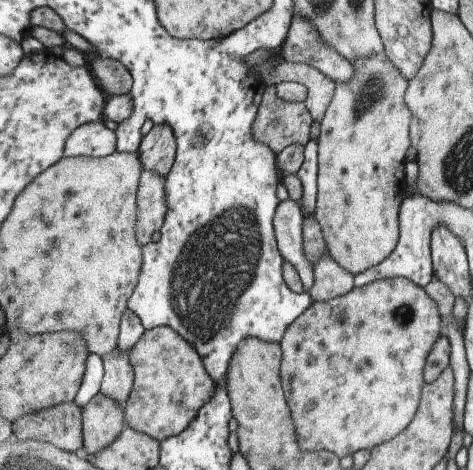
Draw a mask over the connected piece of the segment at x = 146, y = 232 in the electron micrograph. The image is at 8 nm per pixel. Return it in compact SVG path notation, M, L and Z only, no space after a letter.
M143 170L140 175L136 195L137 219L135 234L140 246L152 240L152 236L162 228L167 211L165 180L154 171Z

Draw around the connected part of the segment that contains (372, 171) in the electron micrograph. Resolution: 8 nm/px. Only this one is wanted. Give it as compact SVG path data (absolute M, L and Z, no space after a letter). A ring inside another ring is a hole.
M376 55L365 56L364 59L357 59L354 62L355 73L347 83L338 83L335 86L334 96L320 122L321 129L316 140L317 146L317 201L313 215L321 226L323 237L325 238L330 256L349 273L356 276L359 272L382 262L394 250L399 239L399 210L408 186L406 185L404 163L406 150L410 148L411 112L404 102L405 90L407 89L407 78L400 74L400 71L392 64L386 56Z

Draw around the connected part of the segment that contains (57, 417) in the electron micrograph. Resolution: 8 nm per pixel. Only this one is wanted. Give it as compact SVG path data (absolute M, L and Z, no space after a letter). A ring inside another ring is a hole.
M62 402L50 409L25 414L13 423L13 439L42 441L75 453L83 447L81 408L74 402Z

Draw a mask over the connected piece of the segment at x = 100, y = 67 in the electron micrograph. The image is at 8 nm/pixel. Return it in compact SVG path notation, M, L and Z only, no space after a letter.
M88 56L88 68L106 97L125 95L132 88L133 78L125 64L112 59Z

